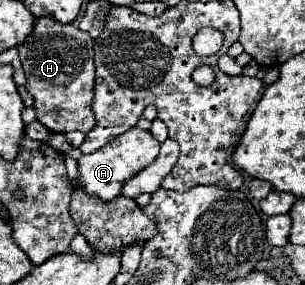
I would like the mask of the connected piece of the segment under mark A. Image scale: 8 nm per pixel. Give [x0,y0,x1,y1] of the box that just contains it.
[70,127,160,201]

